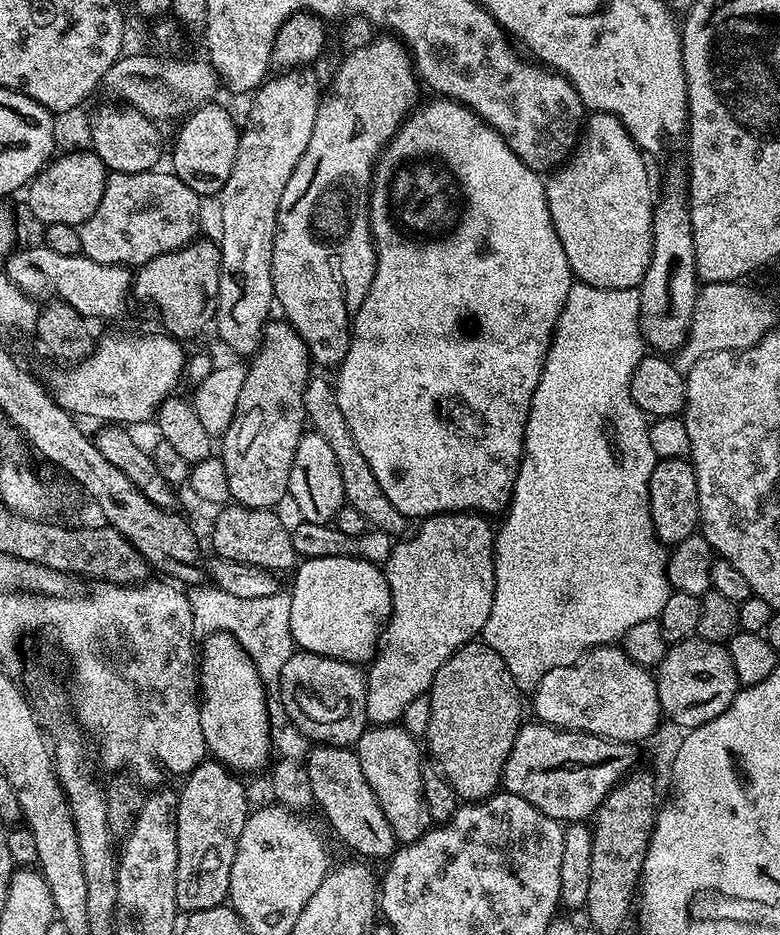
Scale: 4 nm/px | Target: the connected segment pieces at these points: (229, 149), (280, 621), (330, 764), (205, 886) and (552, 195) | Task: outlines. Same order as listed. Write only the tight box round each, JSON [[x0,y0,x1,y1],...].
[[171,102,241,198],[186,584,295,684],[306,744,398,861],[176,758,250,913],[545,113,654,289]]

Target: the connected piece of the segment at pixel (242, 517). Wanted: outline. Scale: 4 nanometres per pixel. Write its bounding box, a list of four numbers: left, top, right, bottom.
[212,503,298,572]

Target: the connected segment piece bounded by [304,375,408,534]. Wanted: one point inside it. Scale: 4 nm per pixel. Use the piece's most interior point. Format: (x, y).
(361, 491)

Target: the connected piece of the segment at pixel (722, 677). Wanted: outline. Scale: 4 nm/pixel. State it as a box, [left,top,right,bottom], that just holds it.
[654,638,738,730]

